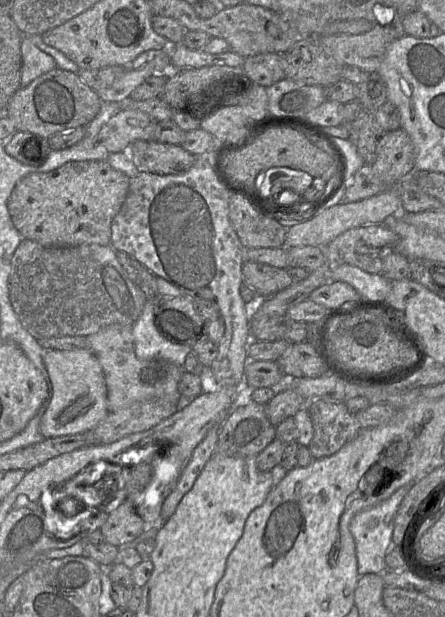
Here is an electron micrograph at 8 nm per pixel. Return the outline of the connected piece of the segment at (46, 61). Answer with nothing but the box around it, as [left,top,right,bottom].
[20,36,56,87]

